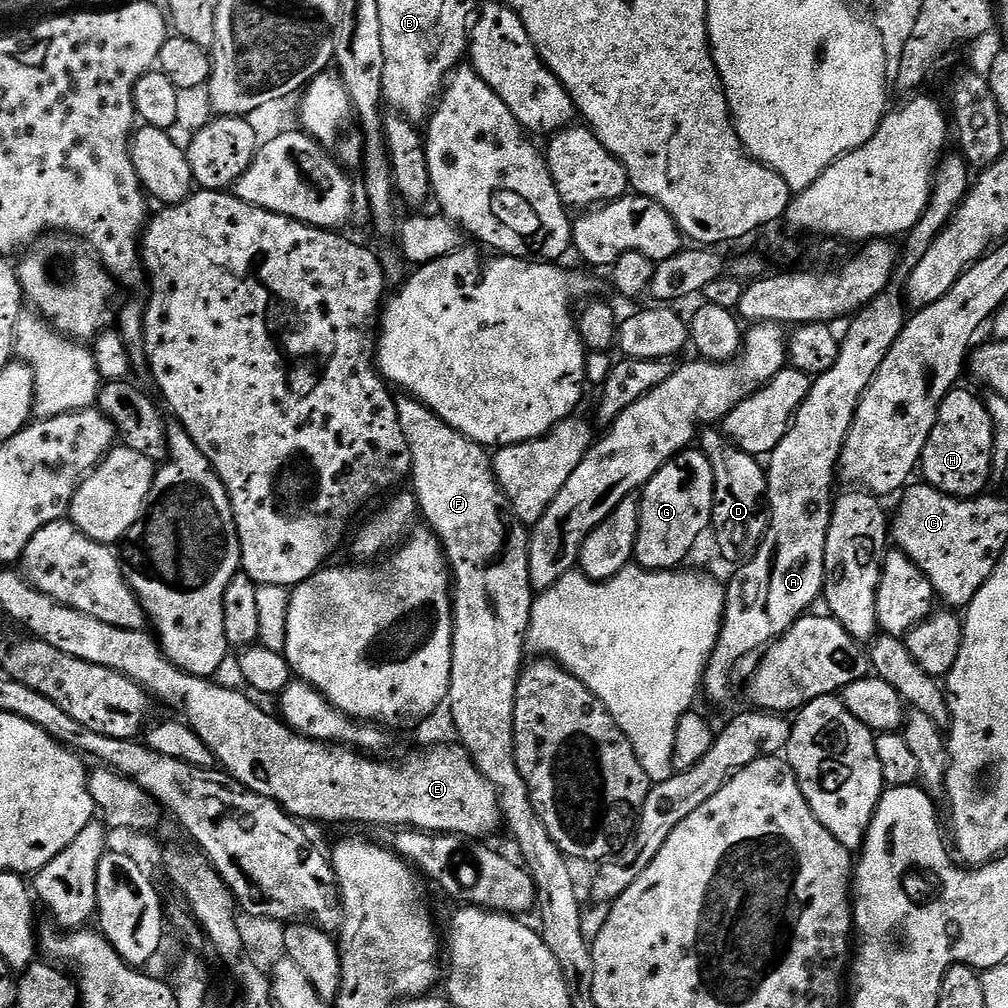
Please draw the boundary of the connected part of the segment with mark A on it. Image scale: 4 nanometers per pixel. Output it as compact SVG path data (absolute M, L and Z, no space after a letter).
M962 155L950 156L937 167L932 196L922 218L903 237L904 248L902 244L892 283L847 321L848 329L842 332L838 362L834 362L826 374L813 379L810 394L796 411L788 432L767 457L768 529L764 531L764 538L754 555L735 569L736 577L726 584L724 621L702 681L703 695L712 700L730 699L732 683L736 680L736 664L776 643L811 609L808 607L815 600L821 599L826 534L830 530L834 507L832 487L838 484L840 455L854 422L854 414L865 390L871 386L874 374L878 374L878 366L886 362L890 346L894 346L898 334L902 334L906 319L905 285L910 274L914 274L914 268L922 262L926 250L934 246L968 195L970 168Z

